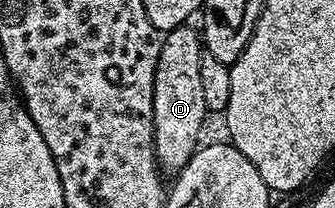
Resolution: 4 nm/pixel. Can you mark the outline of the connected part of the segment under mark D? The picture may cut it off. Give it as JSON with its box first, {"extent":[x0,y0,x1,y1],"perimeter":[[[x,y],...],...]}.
{"extent":[153,25,207,172],"perimeter":[[[192,25],[176,26],[161,39],[161,51],[155,68],[153,85],[153,143],[157,164],[162,171],[180,172],[199,149],[201,129],[207,111],[203,104],[203,87],[199,77],[199,60],[203,39]]]}

